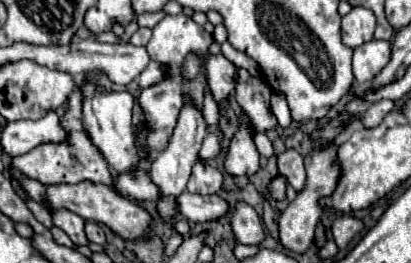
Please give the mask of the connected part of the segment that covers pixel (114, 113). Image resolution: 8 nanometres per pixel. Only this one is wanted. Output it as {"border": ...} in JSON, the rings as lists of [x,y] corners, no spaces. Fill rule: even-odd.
{"border":[[[87,79],[81,81],[81,85],[83,85],[83,95],[85,95],[83,121],[85,121],[85,129],[87,129],[89,137],[93,139],[97,149],[105,155],[111,171],[115,171],[115,173],[135,173],[141,165],[141,157],[139,157],[139,151],[137,151],[135,131],[133,131],[133,123],[131,123],[131,111],[133,111],[133,103],[135,103],[133,97],[129,93],[99,91]]]}

